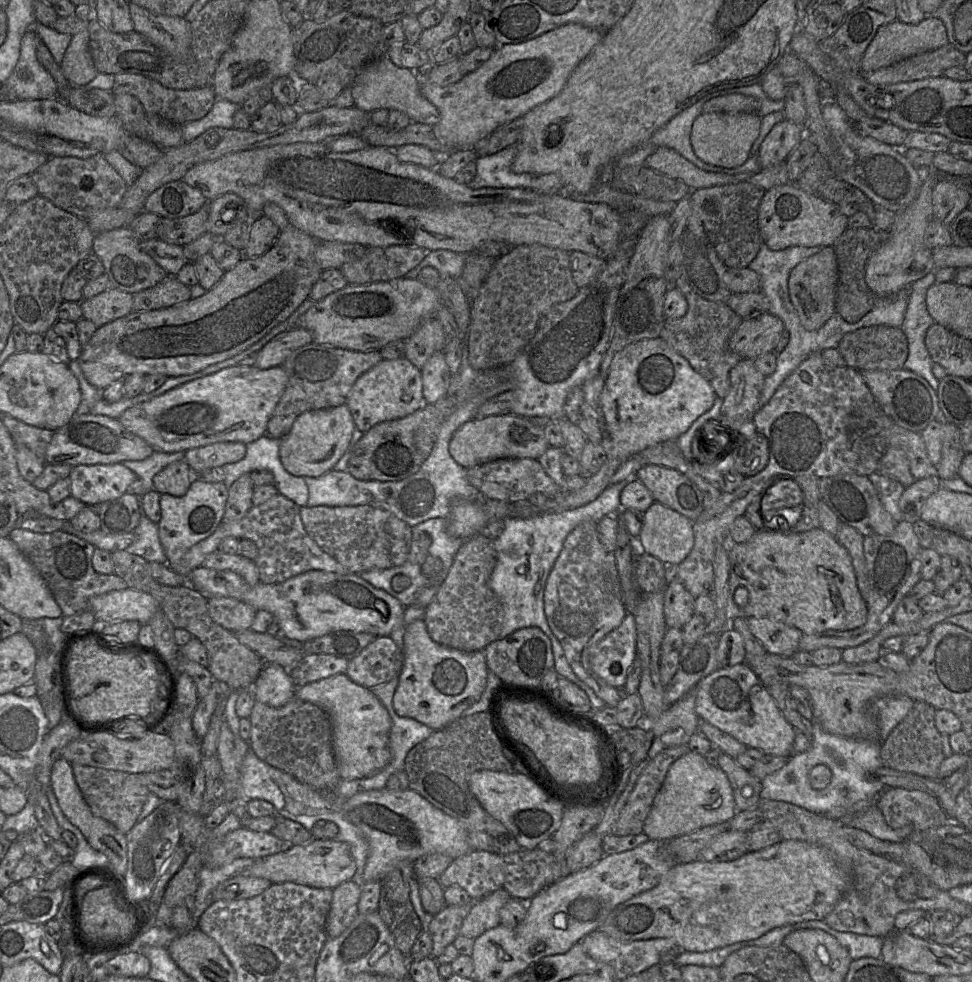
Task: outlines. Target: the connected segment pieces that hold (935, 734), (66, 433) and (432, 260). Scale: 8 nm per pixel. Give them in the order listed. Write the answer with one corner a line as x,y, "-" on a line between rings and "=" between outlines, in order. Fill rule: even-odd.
924,701
914,702
909,713
881,744
880,756
884,767
939,779
939,766
945,756
942,751
941,736
935,725
935,710
932,705
=
88,413
74,415
62,427
54,431
45,452
46,464
94,465
115,464
126,460
140,461
149,457
155,449
145,440
127,430
118,419
=
450,250
430,251
404,278
416,279
423,268
430,266
439,272
440,278
451,277
458,280
462,276
467,256

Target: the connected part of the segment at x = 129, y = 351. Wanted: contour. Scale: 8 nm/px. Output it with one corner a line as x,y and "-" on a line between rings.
289,224
280,231
269,251
259,257
243,257
234,267
225,271
221,280
202,296
158,310
132,311
98,327
82,347
77,359
85,379
95,388
103,390
127,375
163,374
168,378
189,375
237,355
285,321
309,297
323,271
315,259
318,242

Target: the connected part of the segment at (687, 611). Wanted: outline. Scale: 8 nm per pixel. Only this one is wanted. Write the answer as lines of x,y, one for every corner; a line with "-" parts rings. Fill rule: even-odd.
671,566
670,580
664,589
664,618
669,628
683,628
694,614
693,597
683,584
673,575

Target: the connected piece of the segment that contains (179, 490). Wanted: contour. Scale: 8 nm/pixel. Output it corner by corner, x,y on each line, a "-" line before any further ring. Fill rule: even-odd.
184,460
170,463
153,477
153,489
159,494
180,497
186,494
193,473

